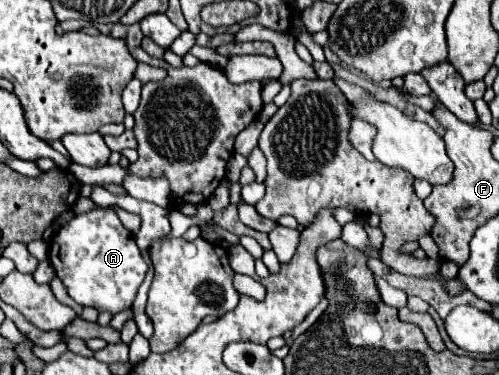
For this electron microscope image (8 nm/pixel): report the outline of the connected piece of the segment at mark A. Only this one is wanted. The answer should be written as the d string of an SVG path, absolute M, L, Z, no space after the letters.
M94 208L76 214L62 224L50 242L48 262L54 266L56 276L76 304L92 306L98 312L110 312L112 316L132 306L148 272L148 264L144 262L134 236L110 208Z

